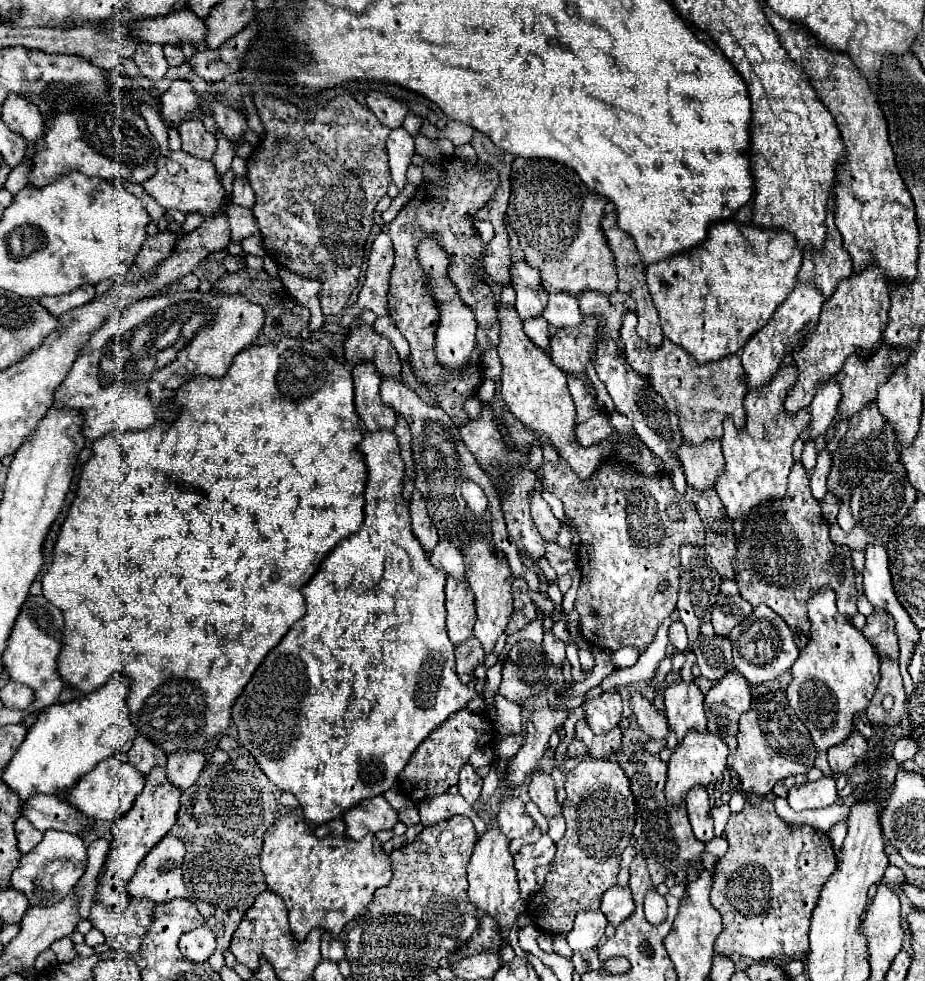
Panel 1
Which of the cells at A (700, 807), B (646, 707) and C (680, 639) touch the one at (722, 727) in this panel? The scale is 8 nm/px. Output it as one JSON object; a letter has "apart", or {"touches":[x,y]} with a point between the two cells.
{"A":"apart","B":"apart","C":"apart"}

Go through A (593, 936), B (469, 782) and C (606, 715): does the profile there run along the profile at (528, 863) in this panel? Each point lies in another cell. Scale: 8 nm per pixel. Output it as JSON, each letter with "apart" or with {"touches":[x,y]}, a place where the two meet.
{"A":"apart","B":"apart","C":"apart"}

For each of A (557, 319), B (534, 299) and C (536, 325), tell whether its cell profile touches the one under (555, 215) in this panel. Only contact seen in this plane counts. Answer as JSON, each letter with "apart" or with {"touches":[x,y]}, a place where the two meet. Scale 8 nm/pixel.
{"A":{"touches":[566,292]},"B":{"touches":[539,276]},"C":"apart"}

